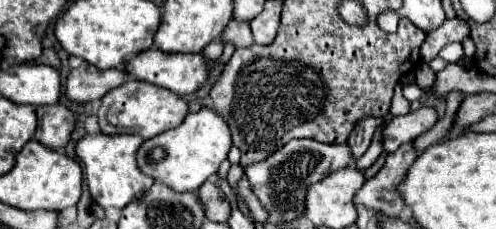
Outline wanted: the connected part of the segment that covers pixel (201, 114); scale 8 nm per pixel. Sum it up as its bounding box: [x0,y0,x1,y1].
[137,106,233,192]

